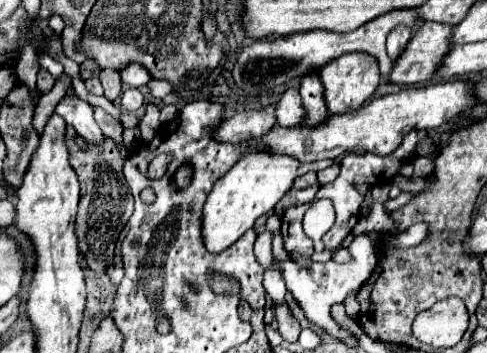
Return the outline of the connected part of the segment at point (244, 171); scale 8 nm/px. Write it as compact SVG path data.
M248 151L242 159L212 187L202 215L202 235L208 251L218 253L230 247L254 221L272 211L274 205L292 189L294 179L309 171L318 173L331 166L333 159L324 159L312 163L300 163L288 155L272 155L272 151Z

